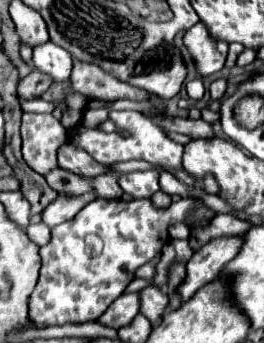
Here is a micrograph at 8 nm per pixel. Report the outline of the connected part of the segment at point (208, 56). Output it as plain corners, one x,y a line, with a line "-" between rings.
201,21
185,32
183,42
197,62
197,72
201,76
209,76
223,68
229,44
225,44
223,40
213,40

